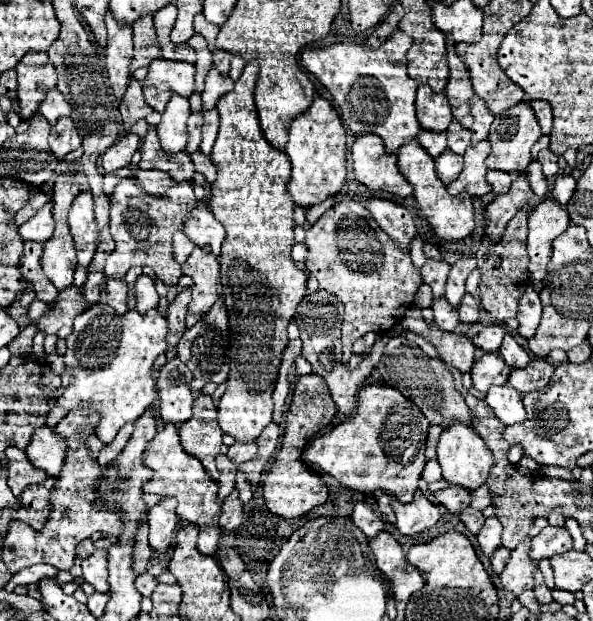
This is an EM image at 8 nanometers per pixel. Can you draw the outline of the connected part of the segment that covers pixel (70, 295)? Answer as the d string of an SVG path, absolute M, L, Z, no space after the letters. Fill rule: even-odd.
M73 285L65 291L59 291L57 301L53 305L35 299L29 305L27 315L29 315L31 323L37 325L39 331L65 339L73 329L73 319L79 313L83 313L87 307L89 307L89 303L83 299L81 289Z

